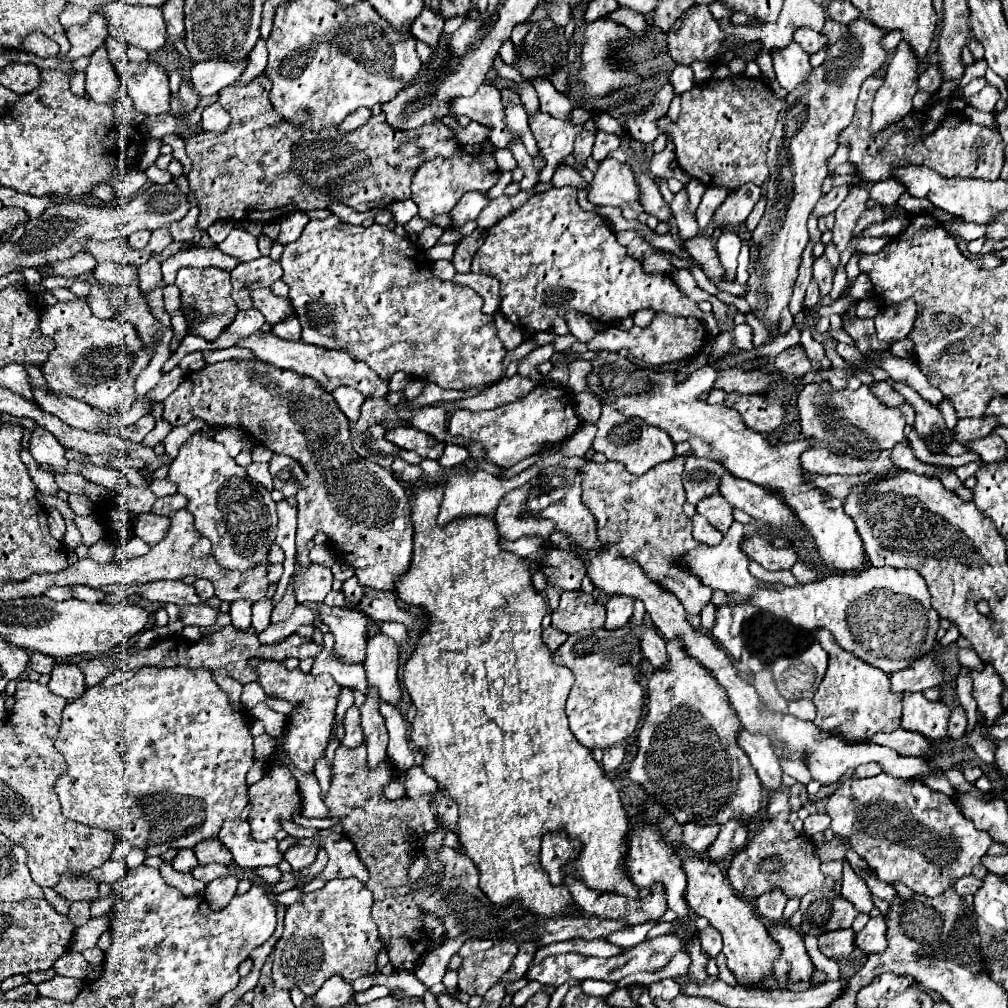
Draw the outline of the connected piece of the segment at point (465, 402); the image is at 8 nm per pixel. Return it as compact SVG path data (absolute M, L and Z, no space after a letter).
M504 377L500 379L496 385L486 387L482 393L478 393L476 397L470 399L458 399L452 405L456 409L470 409L470 411L482 411L482 409L496 409L504 403L522 399L526 393L530 393L530 389L534 389L536 383L530 381L528 377Z

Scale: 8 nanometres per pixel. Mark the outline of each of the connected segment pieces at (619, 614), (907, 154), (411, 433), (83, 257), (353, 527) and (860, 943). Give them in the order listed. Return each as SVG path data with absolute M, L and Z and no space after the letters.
M614 595L608 603L606 603L606 621L604 621L604 629L612 631L612 629L622 629L628 625L628 619L632 617L632 599L626 595Z
M868 77L864 85L860 87L860 97L856 103L856 113L852 123L840 133L840 143L850 141L850 163L858 167L858 173L864 177L864 181L878 183L892 177L892 169L898 169L898 165L926 165L928 169L934 169L936 173L944 177L968 177L968 179L988 179L994 181L1000 177L1002 163L1004 163L1004 145L1002 137L996 131L990 131L988 127L974 125L968 121L962 113L946 115L942 123L930 133L926 139L920 139L922 125L926 123L924 113L912 111L908 117L904 117L898 125L892 125L884 129L882 133L870 135L870 107L874 101L874 91L882 85L880 77Z
M412 427L390 429L388 441L392 441L394 445L398 445L402 449L416 451L424 459L436 459L438 461L444 453L444 443L440 443L432 435L418 431L418 429L412 429Z
M82 251L66 261L58 261L58 263L52 263L50 269L54 275L70 275L70 277L82 277L82 275L88 275L96 265L96 259L88 253L88 251Z
M222 361L222 363L214 363L214 365L206 365L204 369L196 371L196 373L188 373L186 379L178 385L178 389L174 393L170 393L164 401L164 413L162 417L172 425L172 427L178 427L178 425L186 425L188 421L192 419L202 419L206 421L208 425L242 425L248 433L252 433L254 439L258 439L260 443L264 443L268 449L278 449L282 455L288 455L292 459L296 459L308 479L306 483L302 485L302 491L296 495L298 499L298 533L296 533L296 557L300 555L300 552L306 543L316 535L316 531L324 531L328 543L332 545L338 561L350 565L354 569L354 575L358 577L358 581L364 585L364 587L372 587L372 589L382 589L382 591L392 591L394 589L394 577L400 577L408 567L410 567L410 559L412 559L412 521L410 521L410 497L406 495L404 487L396 481L396 477L382 469L380 465L372 463L372 461L364 461L350 445L350 423L346 419L346 415L338 409L338 405L334 403L332 395L326 393L316 381L312 381L310 377L304 377L304 375L298 375L298 373L292 373L292 371L284 371L284 369L278 369L274 365L268 365L268 363L260 363L260 361Z
M882 915L878 917L872 917L868 921L868 925L856 933L856 947L860 947L866 955L872 955L872 953L884 953L884 949L888 947L888 939L886 939L886 919Z

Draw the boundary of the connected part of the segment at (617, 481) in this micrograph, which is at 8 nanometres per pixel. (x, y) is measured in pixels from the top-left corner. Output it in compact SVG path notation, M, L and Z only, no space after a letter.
M674 455L670 461L654 465L644 475L628 473L618 461L588 461L582 467L582 503L596 517L598 539L604 545L616 547L620 555L636 561L652 581L678 597L688 615L698 615L702 607L710 603L712 589L680 563L684 553L698 547L698 541L692 537L692 523L682 511L682 505L686 503L680 477L684 459L686 457Z

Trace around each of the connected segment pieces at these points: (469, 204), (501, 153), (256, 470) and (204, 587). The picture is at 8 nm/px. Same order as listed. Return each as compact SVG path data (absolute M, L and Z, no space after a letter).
M468 191L464 193L464 197L456 203L456 207L450 211L452 223L454 225L464 225L466 221L474 221L478 217L478 213L490 203L492 199L488 197L488 193L476 193L476 191Z
M492 147L492 157L494 157L496 165L500 165L500 171L516 167L516 161L514 161L514 157L512 157L512 153L508 149L496 149L496 147Z
M252 461L252 463L246 467L246 471L248 471L248 475L250 475L256 483L260 483L260 485L264 485L268 491L272 491L272 477L270 477L270 473L268 473L268 463L256 463L256 461Z
M196 579L194 587L196 587L196 591L198 591L198 595L200 595L202 601L214 595L214 587L212 587L212 583L208 579Z

